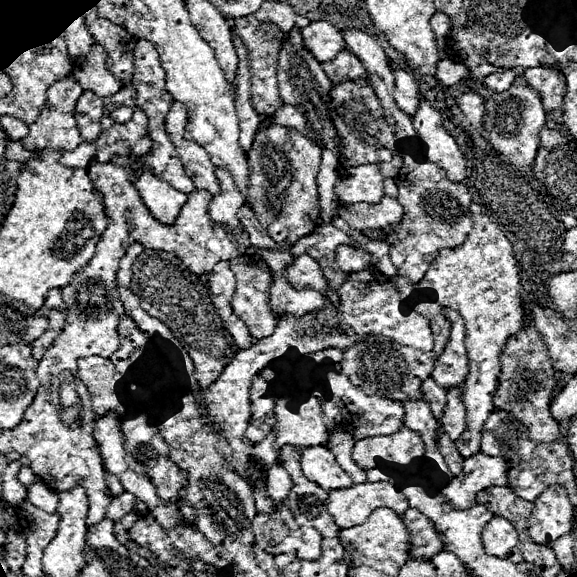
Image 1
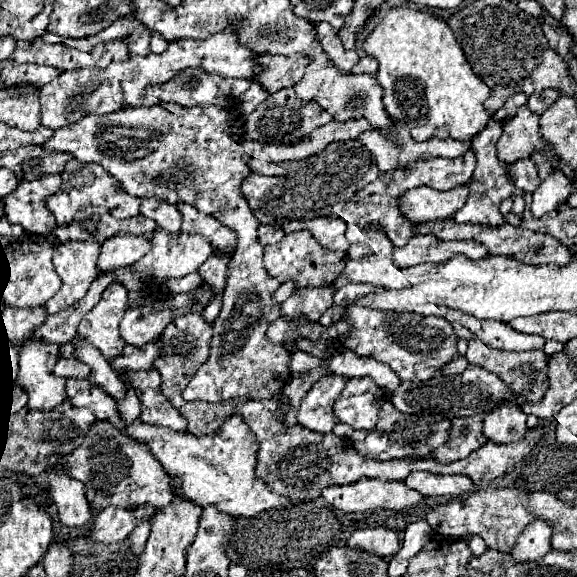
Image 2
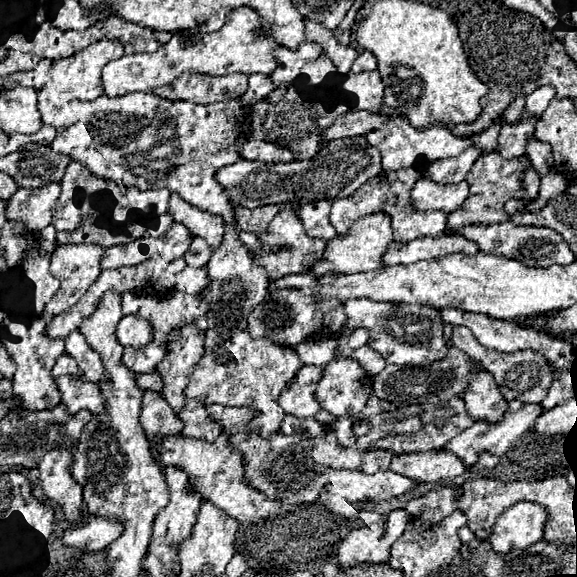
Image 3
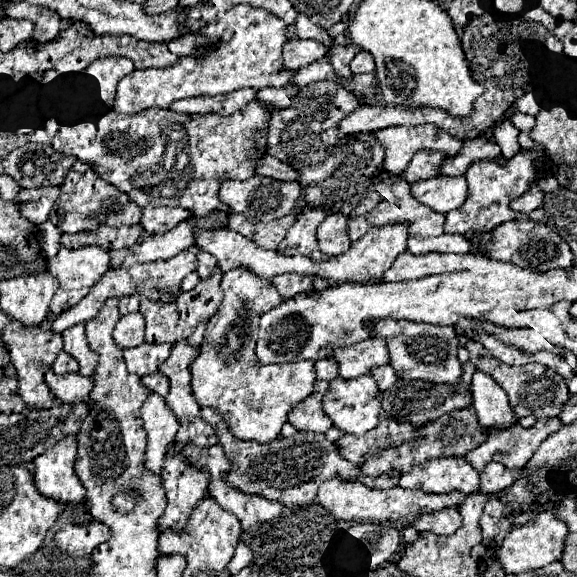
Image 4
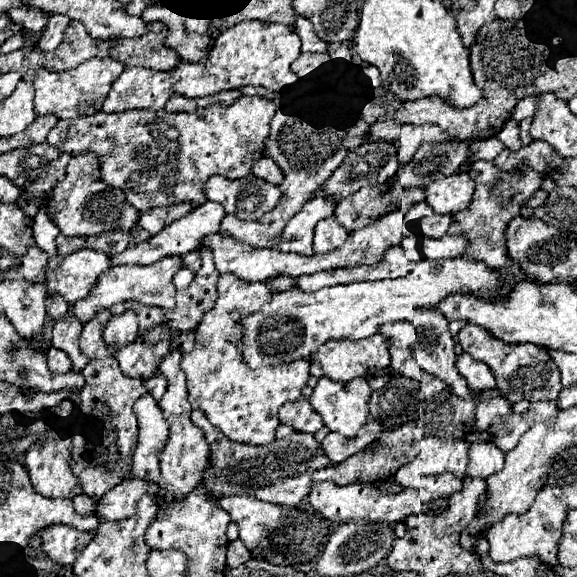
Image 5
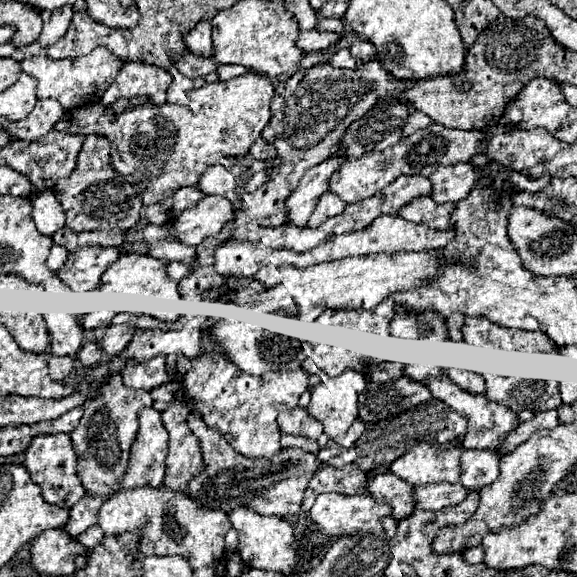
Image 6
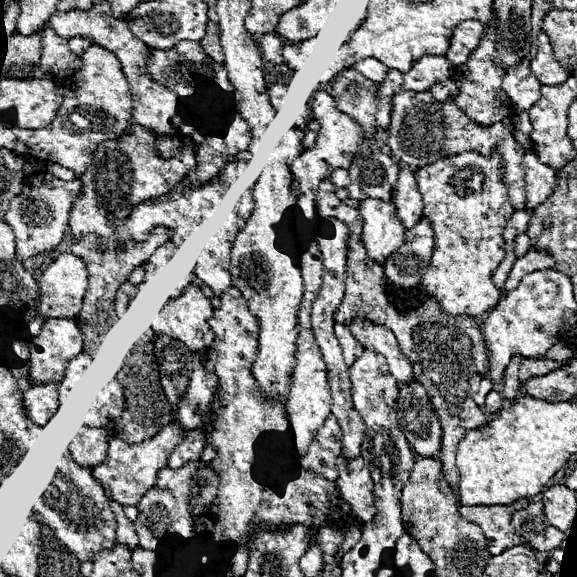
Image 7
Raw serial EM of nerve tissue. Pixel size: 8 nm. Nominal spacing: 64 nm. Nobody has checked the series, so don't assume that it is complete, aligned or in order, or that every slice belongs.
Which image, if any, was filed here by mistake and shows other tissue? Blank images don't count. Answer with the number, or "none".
none

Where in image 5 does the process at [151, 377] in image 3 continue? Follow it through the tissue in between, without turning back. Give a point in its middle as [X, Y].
[157, 385]

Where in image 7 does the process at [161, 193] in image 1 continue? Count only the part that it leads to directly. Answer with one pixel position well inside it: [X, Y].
[354, 483]

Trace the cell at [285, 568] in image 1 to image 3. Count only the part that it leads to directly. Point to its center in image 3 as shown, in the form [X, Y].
[34, 207]

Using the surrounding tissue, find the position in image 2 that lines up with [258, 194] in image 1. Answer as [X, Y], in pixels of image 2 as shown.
[395, 307]

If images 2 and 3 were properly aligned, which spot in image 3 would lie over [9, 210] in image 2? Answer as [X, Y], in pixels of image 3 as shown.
[8, 212]

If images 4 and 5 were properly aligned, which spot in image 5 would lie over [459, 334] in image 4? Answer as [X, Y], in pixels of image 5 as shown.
[451, 319]

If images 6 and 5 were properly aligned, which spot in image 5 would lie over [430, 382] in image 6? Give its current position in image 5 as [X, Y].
[433, 372]

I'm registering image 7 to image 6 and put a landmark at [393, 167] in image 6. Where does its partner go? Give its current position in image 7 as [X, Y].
[375, 418]

